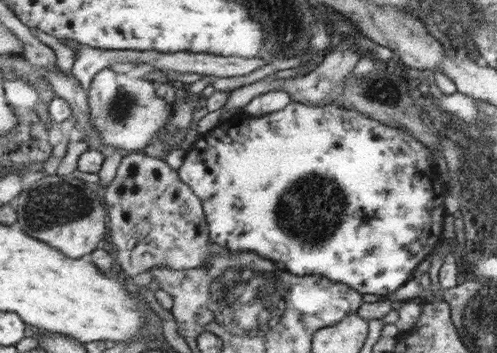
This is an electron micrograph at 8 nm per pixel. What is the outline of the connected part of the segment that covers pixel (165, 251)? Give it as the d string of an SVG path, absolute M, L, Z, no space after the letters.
M143 152L125 153L123 154L121 163L118 166L115 178L105 189L106 192L103 195L104 202L108 207L109 239L111 239L117 248L117 254L115 257L118 260L118 264L123 269L123 276L125 276L125 278L132 279L134 276L147 272L156 266L171 267L172 269L177 270L196 269L207 266L208 254L210 253L211 246L213 246L213 242L210 238L210 230L203 203L201 202L201 199L199 199L198 196L193 192L193 189L180 179L180 174L178 171L173 170L173 168L171 168L167 162L159 158L148 156Z

